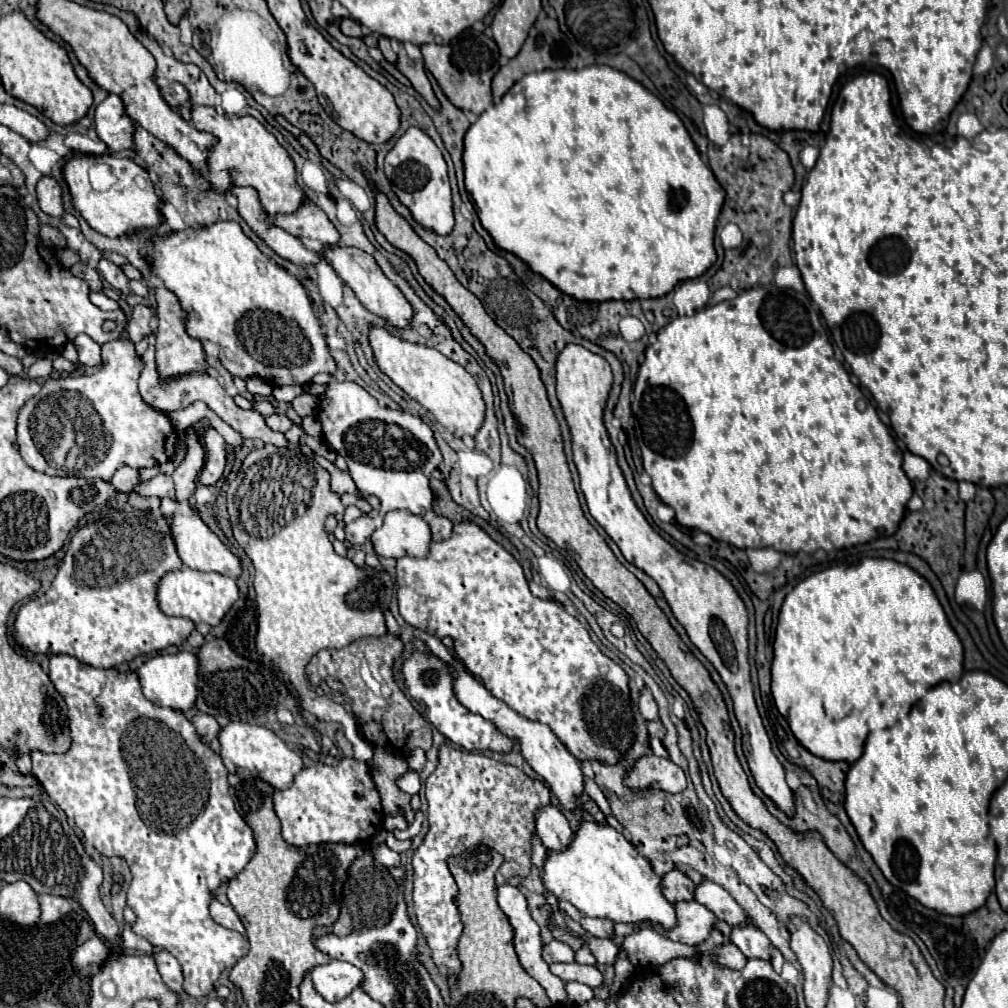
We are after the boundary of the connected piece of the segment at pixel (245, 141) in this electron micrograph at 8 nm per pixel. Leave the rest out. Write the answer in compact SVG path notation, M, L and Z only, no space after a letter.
M192 107L192 125L198 131L212 133L218 139L208 149L204 169L204 177L214 191L228 195L234 187L254 187L268 217L274 217L278 213L292 213L304 201L304 193L296 183L292 159L260 121L250 115L228 119L218 115L214 107Z

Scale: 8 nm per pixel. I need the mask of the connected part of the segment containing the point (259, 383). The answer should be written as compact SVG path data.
M256 377L246 379L246 387L248 387L248 391L250 391L252 395L260 395L260 397L268 397L268 395L272 393L270 385L264 383L262 379L256 379Z

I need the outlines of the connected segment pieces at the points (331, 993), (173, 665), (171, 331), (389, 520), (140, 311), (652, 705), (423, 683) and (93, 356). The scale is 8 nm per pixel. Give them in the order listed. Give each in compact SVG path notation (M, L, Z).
M330 961L326 965L314 967L310 977L318 995L322 995L328 1003L336 1003L360 985L362 971L344 961Z
M180 651L176 655L156 655L148 659L138 671L138 679L144 691L144 697L150 703L160 707L172 707L176 711L188 711L196 701L196 685L198 685L198 659L196 653Z
M156 287L156 301L158 301L158 331L156 331L156 363L160 377L172 377L172 375L184 375L192 371L204 371L204 351L200 341L190 339L184 331L184 311L180 309L180 303L174 293L170 293L164 287Z
M390 511L372 537L372 547L378 557L402 557L402 555L426 555L430 537L430 527L422 515L412 515L408 511Z
M136 305L134 307L134 311L132 311L132 315L126 323L126 333L134 343L138 343L142 337L152 333L150 331L150 317L152 317L150 307L146 307L146 305Z
M640 695L640 699L638 699L638 711L640 711L640 715L646 721L652 721L652 719L658 721L658 705L652 699L652 695Z
M412 653L410 659L404 661L404 679L408 685L408 691L412 699L424 709L428 721L452 743L460 745L466 751L482 751L482 749L492 749L492 751L510 751L514 747L514 741L502 735L490 721L482 719L480 715L470 713L466 707L458 703L458 699L452 693L452 677L450 677L450 667L444 665L440 659L424 653Z
M78 335L74 339L74 347L78 351L78 361L86 367L100 365L100 345L92 341L88 335Z

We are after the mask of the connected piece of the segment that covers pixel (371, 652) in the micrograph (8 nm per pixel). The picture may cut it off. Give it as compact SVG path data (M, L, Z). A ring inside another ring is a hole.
M386 633L382 637L366 637L350 643L340 651L320 651L306 665L306 677L310 687L318 687L328 675L342 681L346 687L346 695L352 699L352 709L358 725L358 735L370 743L372 747L382 747L388 753L408 759L416 747L428 751L432 747L432 729L430 723L412 707L412 703L404 697L400 687L394 683L392 665L394 657L390 653L404 651L404 643L398 635ZM368 679L374 679L380 685L380 691L372 691L368 687Z

